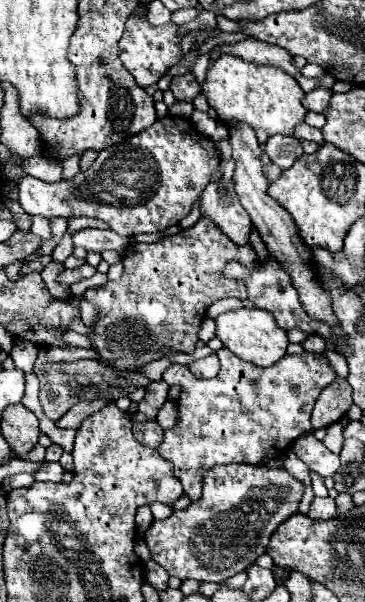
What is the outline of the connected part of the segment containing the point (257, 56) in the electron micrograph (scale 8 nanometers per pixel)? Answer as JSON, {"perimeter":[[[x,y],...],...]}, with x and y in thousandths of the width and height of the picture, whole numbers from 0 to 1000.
{"perimeter":[[[668,65],[668,68],[652,68],[641,75],[592,75],[575,85],[575,101],[592,101],[614,88],[658,95],[679,105],[767,111],[767,115],[789,118],[800,128],[811,121],[822,121],[822,115],[800,108],[800,95],[784,85],[767,85],[767,78],[740,78],[734,71],[712,71],[707,65]]]}

